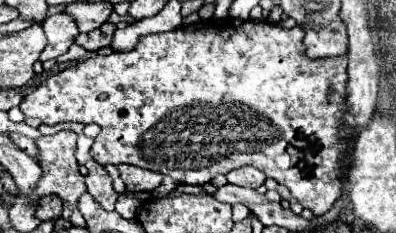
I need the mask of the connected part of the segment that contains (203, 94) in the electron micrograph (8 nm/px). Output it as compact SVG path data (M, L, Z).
M230 16L220 20L220 22L216 18L200 20L198 24L182 26L182 28L170 30L170 32L140 36L136 48L132 48L130 52L112 52L110 56L94 56L94 58L88 58L86 62L80 62L72 68L62 70L62 72L46 78L40 86L32 88L30 94L24 98L24 102L20 104L20 110L26 116L40 118L48 126L54 126L58 122L98 124L100 134L96 136L96 142L92 146L92 158L102 166L132 164L132 166L140 166L140 168L148 168L152 172L172 176L174 180L178 180L182 184L198 184L198 186L212 182L218 174L228 174L230 170L236 170L236 168L242 168L242 166L254 166L254 168L262 170L268 178L286 186L290 190L290 194L304 208L314 212L314 216L322 216L334 206L336 198L340 198L340 190L342 190L340 178L344 178L344 172L348 168L350 144L344 146L344 142L340 142L340 138L348 138L348 126L350 126L350 122L346 122L348 106L344 106L348 56L344 54L344 56L336 56L336 58L318 58L318 60L308 58L302 38L304 38L302 26L282 28L282 26L270 24L270 22L248 22L248 20L230 18Z

